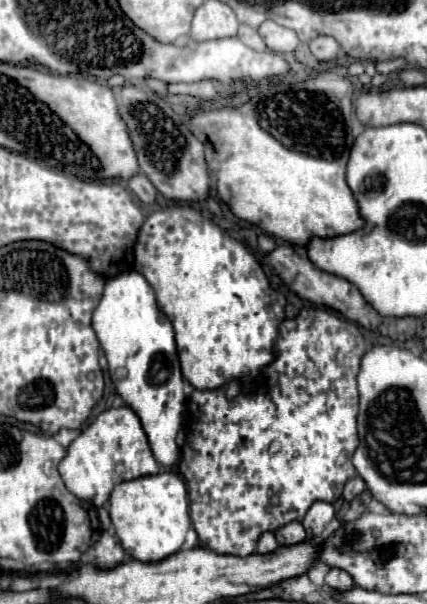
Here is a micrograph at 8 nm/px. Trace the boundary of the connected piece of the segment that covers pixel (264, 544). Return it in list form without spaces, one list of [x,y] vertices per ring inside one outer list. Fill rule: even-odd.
[[[265,532],[265,534],[261,534],[261,538],[259,538],[257,552],[259,552],[259,554],[269,554],[269,552],[275,552],[277,546],[279,546],[279,544],[277,544],[275,536],[273,536],[271,532]]]

